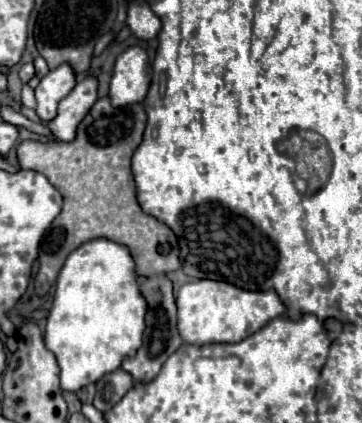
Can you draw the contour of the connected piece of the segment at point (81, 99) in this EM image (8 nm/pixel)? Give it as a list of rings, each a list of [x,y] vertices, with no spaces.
[[[86,78],[76,84],[76,88],[60,102],[58,114],[52,124],[46,124],[56,142],[72,142],[76,138],[76,128],[96,102],[96,78]]]

